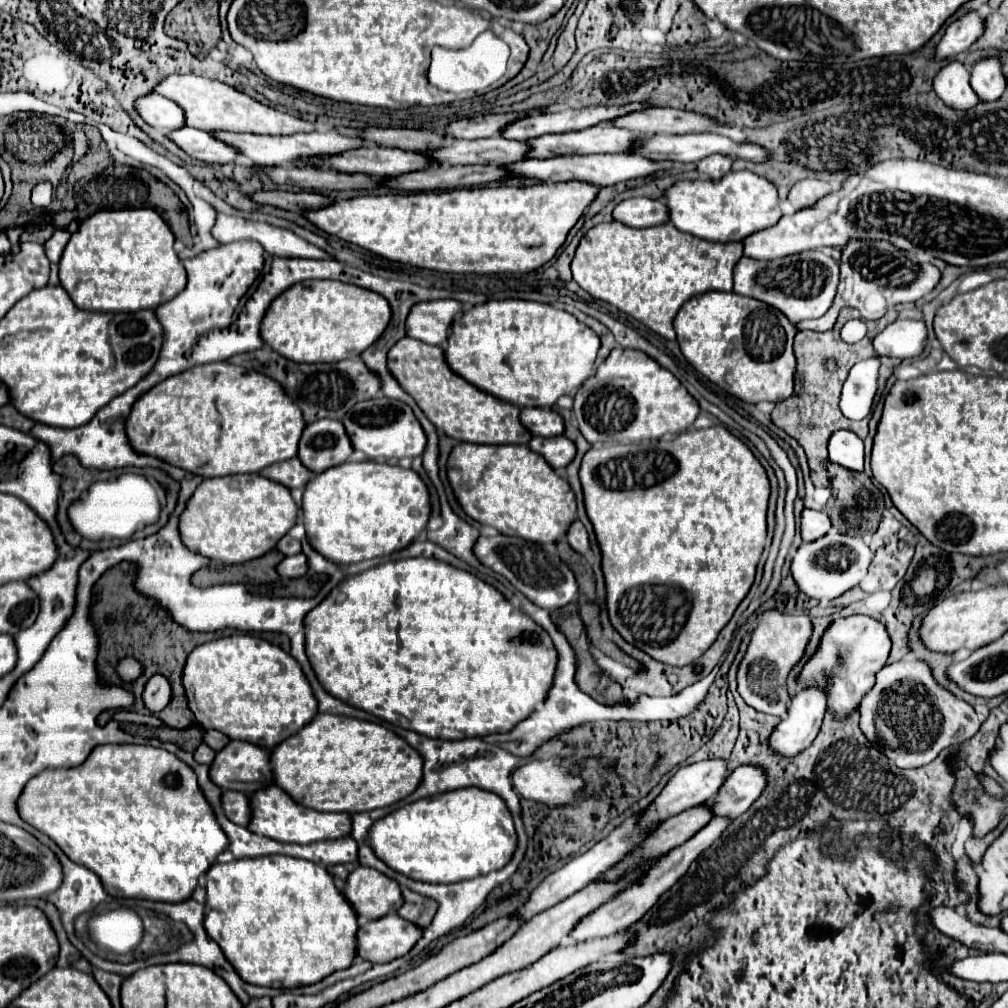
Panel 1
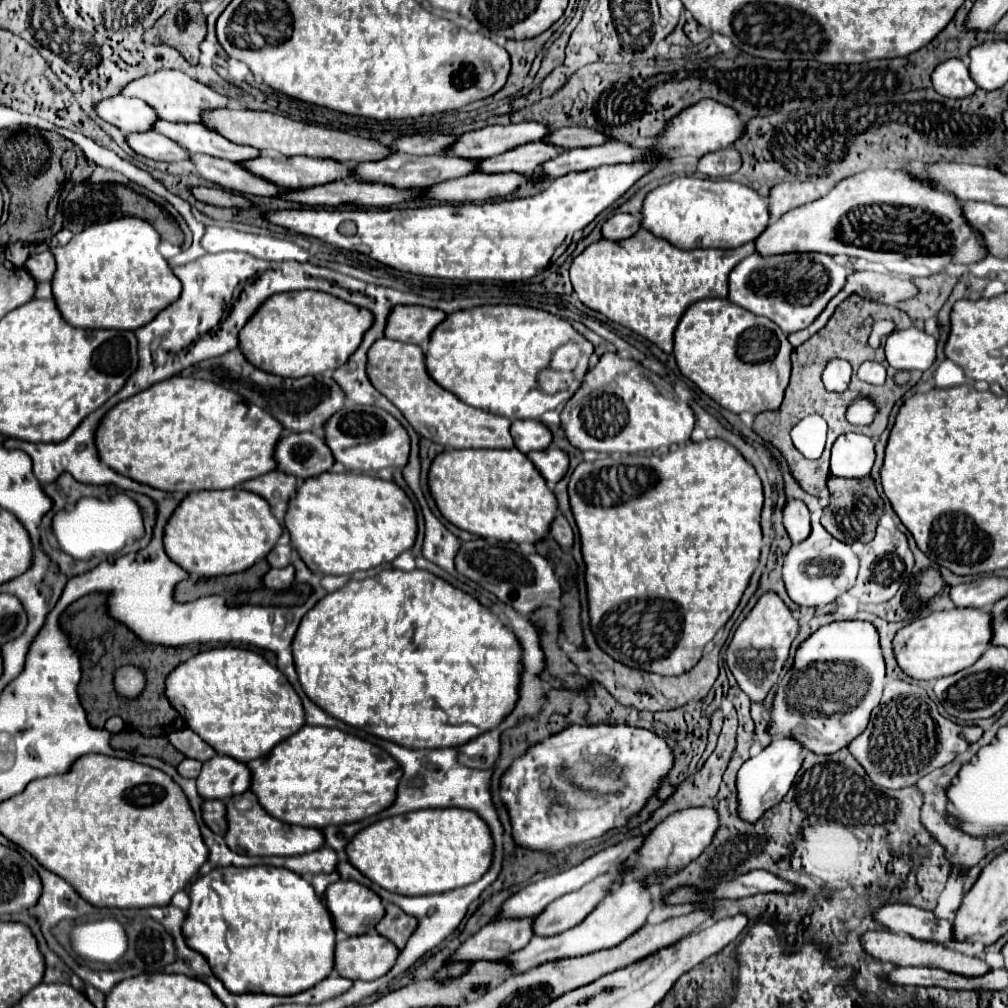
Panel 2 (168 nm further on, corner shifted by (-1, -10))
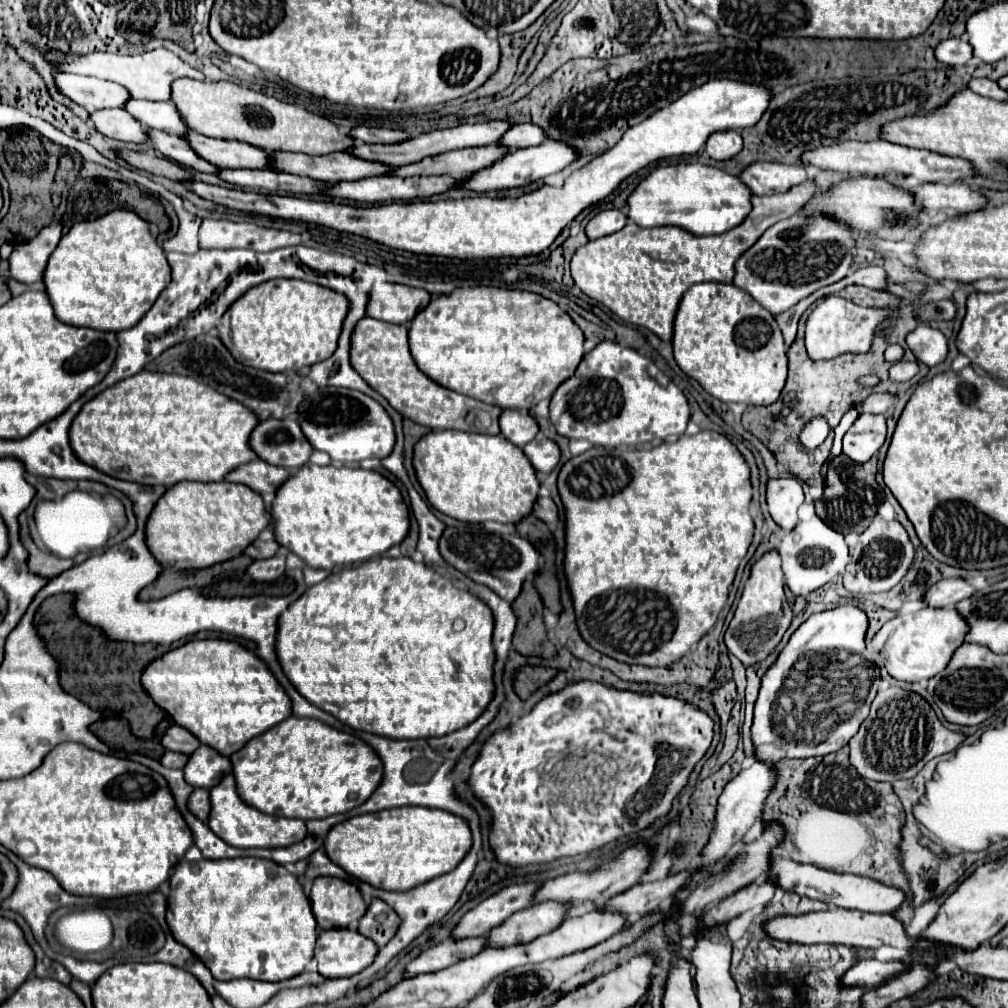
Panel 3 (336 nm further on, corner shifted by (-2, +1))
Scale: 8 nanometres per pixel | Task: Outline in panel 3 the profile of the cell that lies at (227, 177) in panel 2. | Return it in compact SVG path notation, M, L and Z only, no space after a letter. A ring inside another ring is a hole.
M146 128L150 138L148 142L166 158L172 158L174 162L178 162L180 166L184 168L192 168L196 172L206 172L206 174L214 174L216 170L220 170L218 166L206 162L204 158L200 158L198 154L192 152L192 148L188 146L188 142L180 136L170 136L170 134L164 134L160 130L152 130L152 128Z

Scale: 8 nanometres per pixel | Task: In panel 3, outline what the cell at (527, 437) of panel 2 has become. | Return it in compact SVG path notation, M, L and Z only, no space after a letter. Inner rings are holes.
M502 410L500 414L500 432L506 440L516 446L524 446L538 434L538 424L530 414L520 414L518 410Z

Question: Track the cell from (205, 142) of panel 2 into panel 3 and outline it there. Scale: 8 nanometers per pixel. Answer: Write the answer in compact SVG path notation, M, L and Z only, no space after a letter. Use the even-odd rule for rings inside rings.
M130 98L122 108L128 110L128 114L132 114L144 126L158 128L158 130L164 130L176 136L184 136L184 132L188 130L176 106L170 100L168 102L148 102L148 100Z

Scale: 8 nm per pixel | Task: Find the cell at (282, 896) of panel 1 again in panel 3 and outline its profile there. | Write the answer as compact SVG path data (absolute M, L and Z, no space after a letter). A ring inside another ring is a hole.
M262 858L180 860L170 874L166 922L176 942L188 946L210 970L214 980L256 978L280 982L300 974L314 958L316 920L298 878L276 862Z

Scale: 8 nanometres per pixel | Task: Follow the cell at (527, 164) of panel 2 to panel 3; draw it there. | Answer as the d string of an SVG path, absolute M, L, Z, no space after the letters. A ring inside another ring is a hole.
M480 146L480 148L464 148L452 150L438 156L428 156L420 162L392 168L392 176L462 176L470 172L478 172L496 160L500 160L508 150L502 146Z

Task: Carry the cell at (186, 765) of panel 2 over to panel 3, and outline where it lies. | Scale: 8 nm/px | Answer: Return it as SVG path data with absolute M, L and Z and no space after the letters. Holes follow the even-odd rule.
M164 752L160 758L160 764L166 768L182 768L186 764L188 756L186 754L178 754L178 752Z

